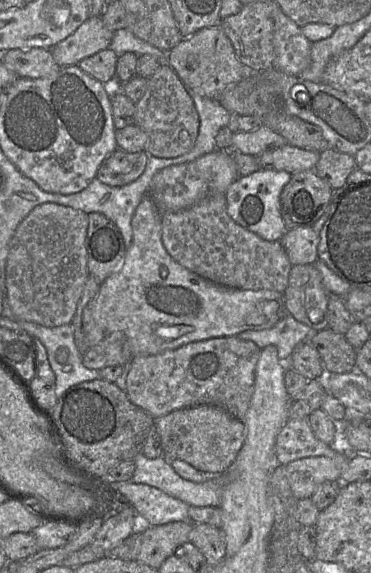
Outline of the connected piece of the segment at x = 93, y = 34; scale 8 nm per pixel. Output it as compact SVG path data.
M90 16L73 34L50 51L61 68L78 65L83 59L109 49L113 35L114 32L106 28L101 16Z

